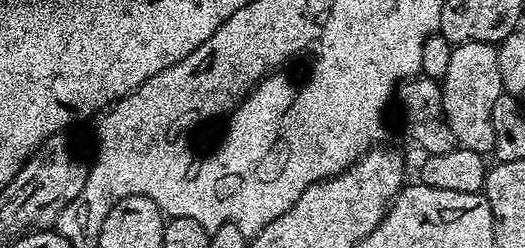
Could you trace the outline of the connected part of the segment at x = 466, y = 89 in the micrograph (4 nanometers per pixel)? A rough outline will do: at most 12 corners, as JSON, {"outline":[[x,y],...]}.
{"outline":[[454,45],[441,87],[456,145],[494,153],[498,47]]}

